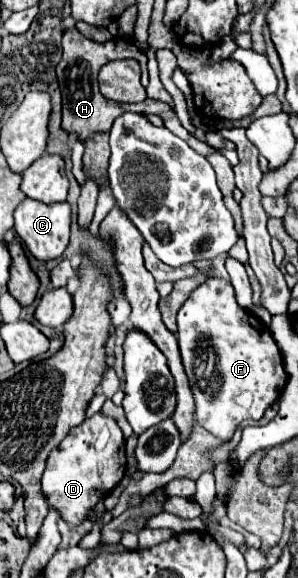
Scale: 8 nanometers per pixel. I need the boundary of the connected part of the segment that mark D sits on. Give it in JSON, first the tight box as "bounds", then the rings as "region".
{"bounds":[43,411,127,525],"region":[[[101,411],[95,413],[93,417],[85,419],[81,425],[77,425],[75,429],[69,431],[69,435],[61,441],[61,445],[57,449],[53,449],[49,461],[47,461],[47,467],[45,467],[45,473],[43,473],[43,493],[47,493],[47,501],[51,507],[59,509],[63,519],[69,523],[69,525],[77,525],[85,519],[87,511],[103,497],[109,495],[109,491],[121,481],[121,477],[125,475],[127,471],[127,457],[125,457],[125,437],[119,429],[119,425],[115,423],[113,417],[107,417],[103,415]]]}

